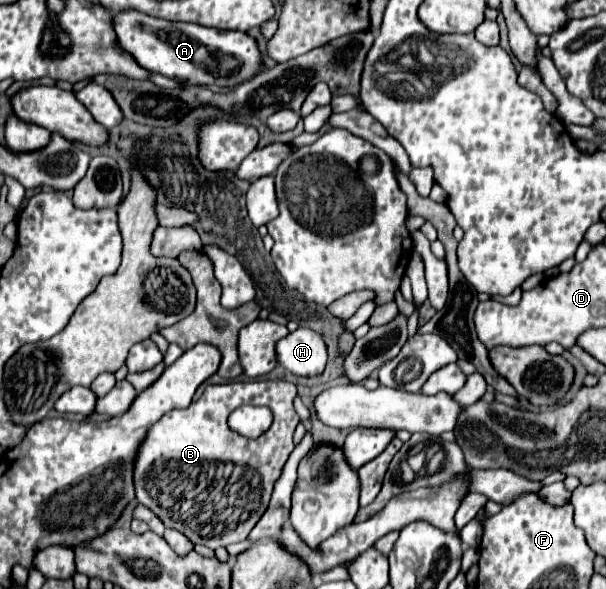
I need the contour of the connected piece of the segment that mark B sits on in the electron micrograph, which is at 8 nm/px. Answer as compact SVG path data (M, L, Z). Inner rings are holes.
M230 381L228 385L208 385L202 397L190 403L190 407L174 409L164 415L160 423L152 425L152 431L148 433L144 447L140 447L140 459L134 467L138 503L154 511L168 529L184 533L192 543L218 549L244 541L268 509L274 483L280 479L284 463L294 449L292 435L298 425L298 415L294 411L296 395L296 385L288 381ZM240 405L266 405L272 409L274 421L270 429L256 439L236 435L236 431L228 427L228 415ZM234 469L238 469L238 475L230 481Z

